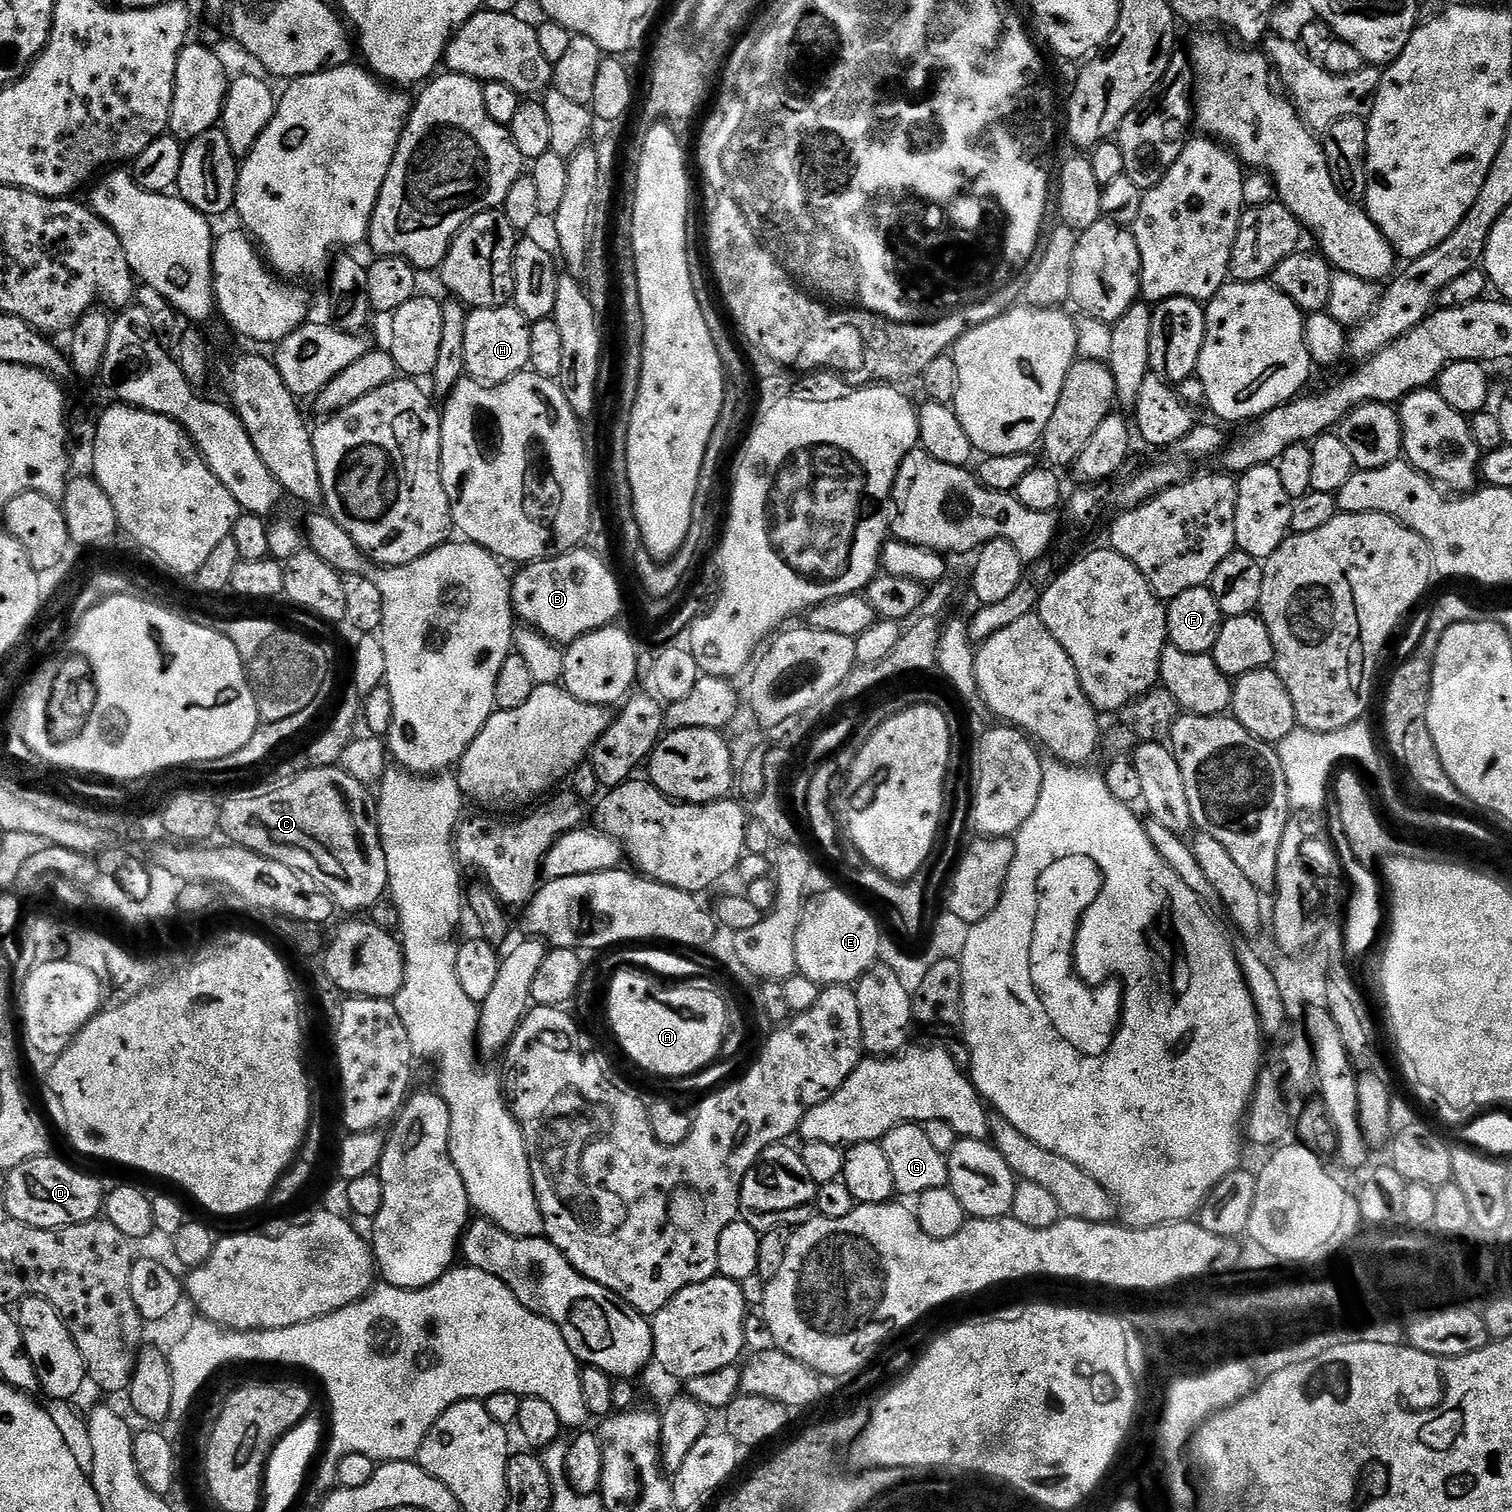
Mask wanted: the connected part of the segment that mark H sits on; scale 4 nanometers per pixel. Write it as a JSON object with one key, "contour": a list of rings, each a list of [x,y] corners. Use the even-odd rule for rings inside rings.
{"contour":[[[514,306],[474,308],[466,318],[465,373],[479,384],[501,384],[530,365],[532,324]]]}

